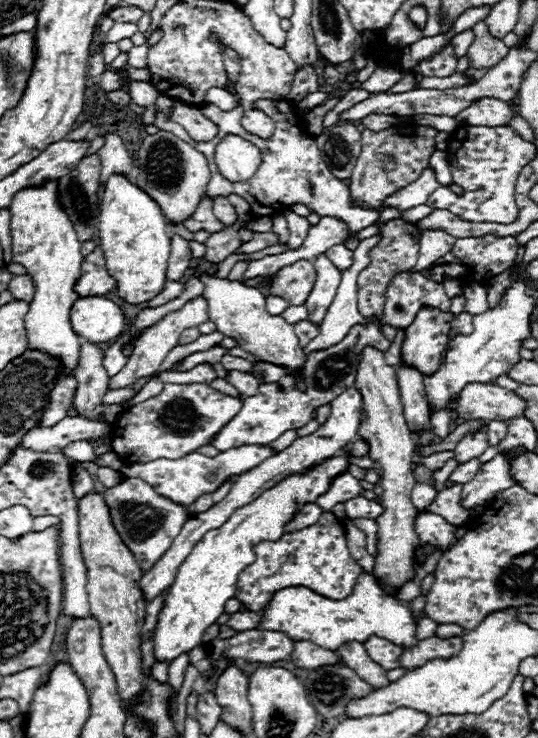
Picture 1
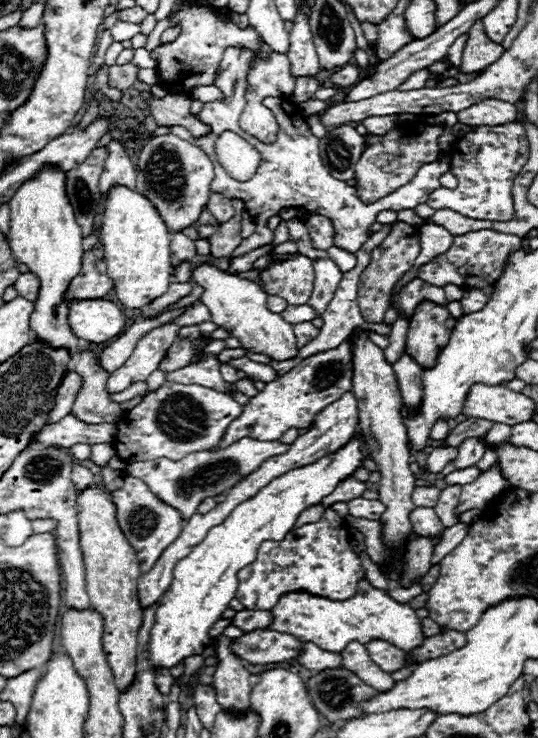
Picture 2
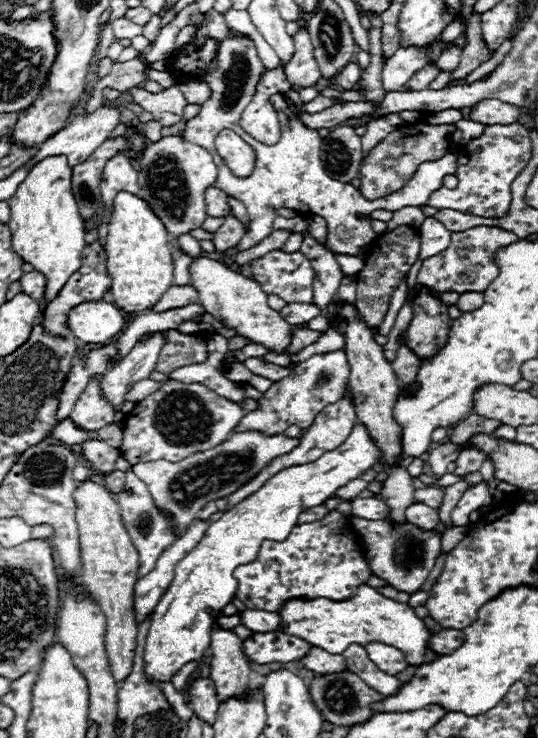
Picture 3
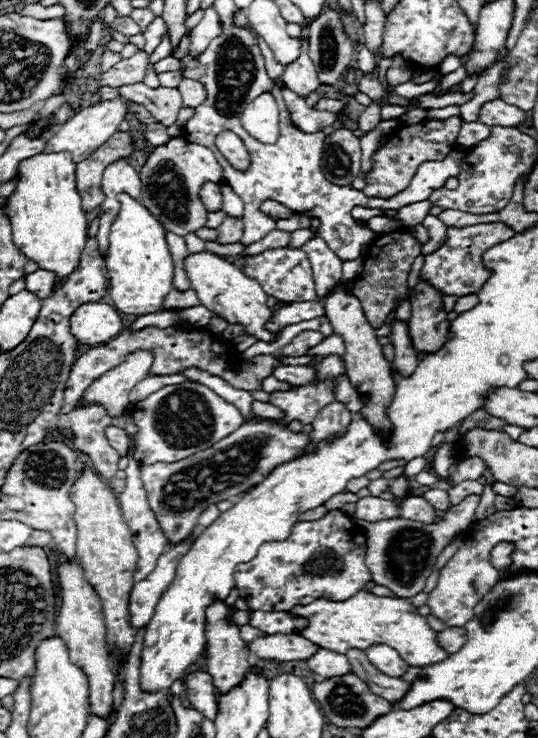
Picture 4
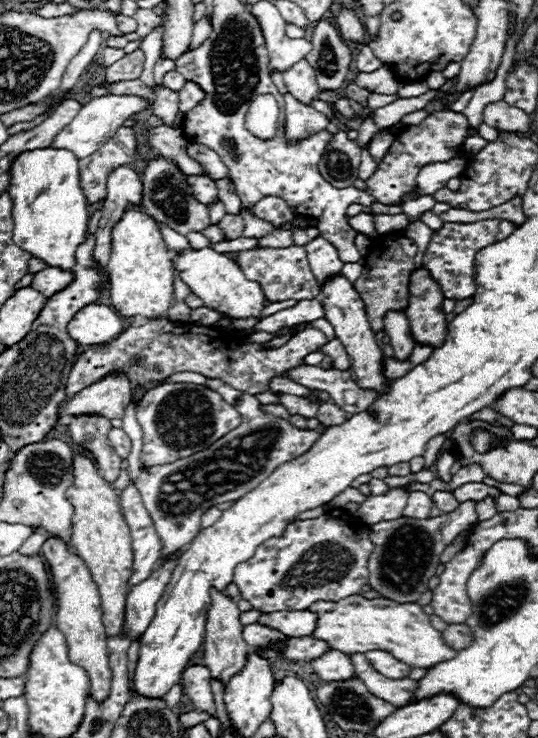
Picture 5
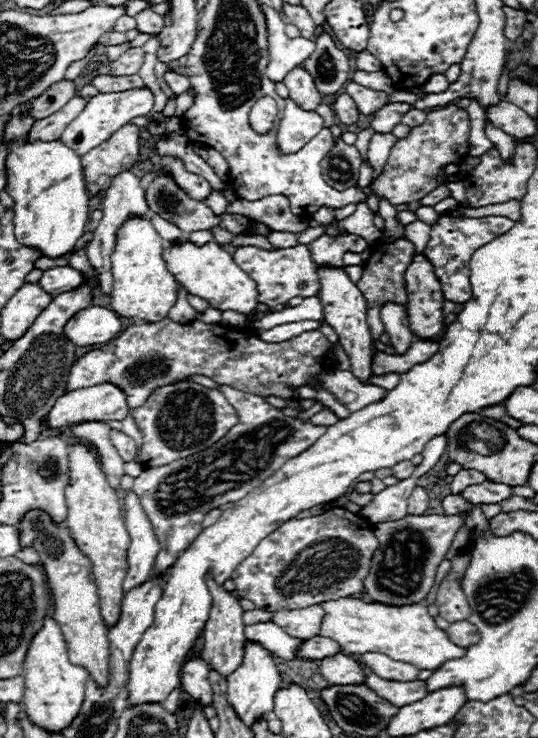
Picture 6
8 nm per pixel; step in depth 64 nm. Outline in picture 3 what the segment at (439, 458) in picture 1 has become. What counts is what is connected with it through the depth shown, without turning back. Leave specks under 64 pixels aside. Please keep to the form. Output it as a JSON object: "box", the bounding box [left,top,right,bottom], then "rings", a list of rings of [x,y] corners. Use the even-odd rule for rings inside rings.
{"box":[428,442,460,476],"rings":[[[452,442],[440,444],[438,448],[434,448],[434,450],[430,452],[430,458],[428,458],[430,470],[432,470],[436,476],[444,476],[444,474],[446,474],[446,466],[458,458],[458,452],[460,452],[460,446],[454,446]]]}

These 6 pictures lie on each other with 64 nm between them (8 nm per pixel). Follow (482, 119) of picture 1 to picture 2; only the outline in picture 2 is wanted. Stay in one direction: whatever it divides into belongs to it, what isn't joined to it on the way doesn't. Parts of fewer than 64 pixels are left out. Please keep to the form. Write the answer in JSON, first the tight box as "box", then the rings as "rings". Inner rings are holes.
{"box":[458,98,518,126],"rings":[[[486,98],[462,112],[458,112],[458,122],[476,126],[476,124],[506,124],[508,120],[516,120],[518,110],[510,102]]]}

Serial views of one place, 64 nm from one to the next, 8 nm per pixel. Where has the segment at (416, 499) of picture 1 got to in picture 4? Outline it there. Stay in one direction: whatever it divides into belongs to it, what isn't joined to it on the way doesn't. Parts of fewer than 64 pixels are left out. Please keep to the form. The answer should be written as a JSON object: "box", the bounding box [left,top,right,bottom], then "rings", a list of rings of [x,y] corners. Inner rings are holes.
{"box":[422,488,448,510],"rings":[[[434,488],[434,490],[424,492],[422,496],[424,496],[436,510],[446,510],[446,508],[448,508],[448,492],[444,492],[444,490]]]}

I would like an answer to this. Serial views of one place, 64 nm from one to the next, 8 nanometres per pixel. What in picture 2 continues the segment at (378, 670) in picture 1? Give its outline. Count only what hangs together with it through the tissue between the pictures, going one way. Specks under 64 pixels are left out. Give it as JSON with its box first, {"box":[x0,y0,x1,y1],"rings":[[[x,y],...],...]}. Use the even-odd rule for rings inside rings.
{"box":[340,642,396,692],"rings":[[[350,642],[340,656],[342,656],[342,668],[360,676],[364,682],[368,682],[378,692],[386,692],[396,684],[388,672],[384,672],[380,666],[376,666],[370,660],[368,650],[366,650],[364,644]]]}

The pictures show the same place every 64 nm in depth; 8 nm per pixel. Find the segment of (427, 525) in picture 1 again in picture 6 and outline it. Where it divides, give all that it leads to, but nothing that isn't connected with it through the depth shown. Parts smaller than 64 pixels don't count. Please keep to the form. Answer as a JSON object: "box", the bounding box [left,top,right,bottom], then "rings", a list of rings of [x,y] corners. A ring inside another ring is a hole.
{"box":[408,486,430,516],"rings":[[[416,486],[412,490],[410,498],[408,498],[408,514],[420,516],[420,514],[424,514],[428,510],[428,506],[430,506],[430,498],[428,498],[426,490],[420,488],[420,486]]]}

